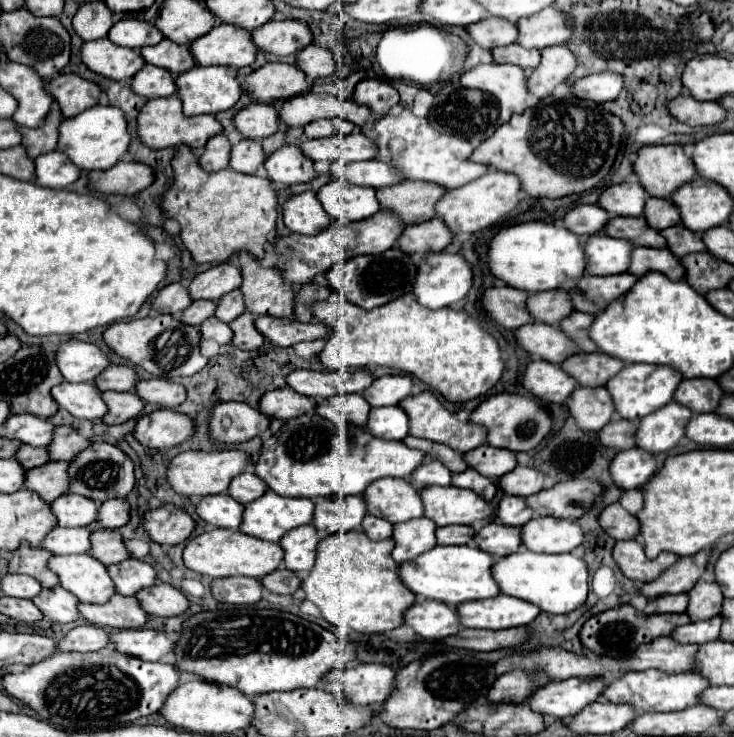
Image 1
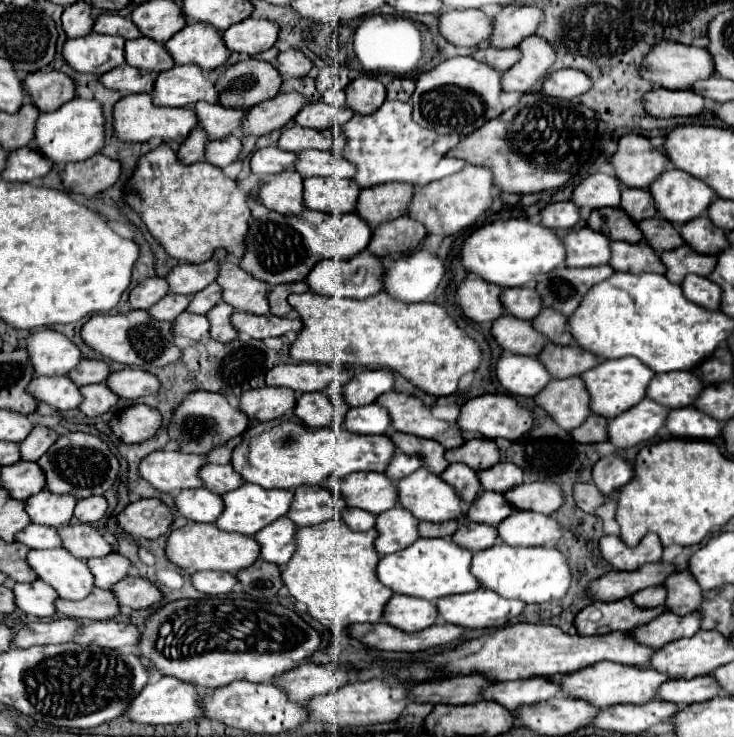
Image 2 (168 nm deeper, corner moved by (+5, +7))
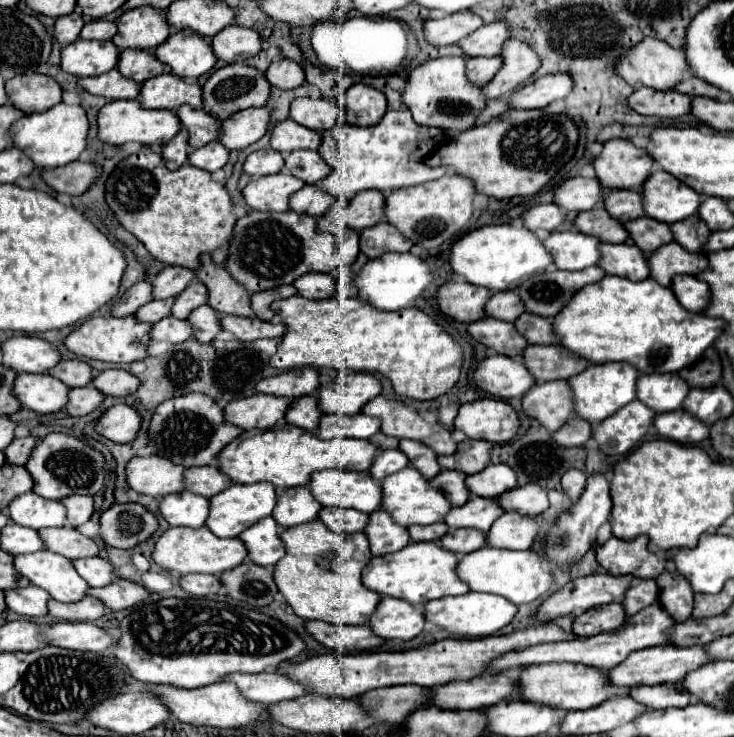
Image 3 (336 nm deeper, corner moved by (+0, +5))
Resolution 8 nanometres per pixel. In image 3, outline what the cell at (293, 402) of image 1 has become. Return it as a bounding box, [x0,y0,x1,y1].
[223,393,291,429]

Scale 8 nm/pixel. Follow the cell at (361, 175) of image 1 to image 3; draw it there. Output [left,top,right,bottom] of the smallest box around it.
[285,151,331,183]

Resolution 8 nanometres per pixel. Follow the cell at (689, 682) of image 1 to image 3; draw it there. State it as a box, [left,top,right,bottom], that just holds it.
[519,663,629,711]

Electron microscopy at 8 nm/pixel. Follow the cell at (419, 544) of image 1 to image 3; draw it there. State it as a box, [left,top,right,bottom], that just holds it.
[365,509,409,555]

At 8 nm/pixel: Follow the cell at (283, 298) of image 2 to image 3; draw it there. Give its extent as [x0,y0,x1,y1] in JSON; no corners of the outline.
[251,285,297,321]

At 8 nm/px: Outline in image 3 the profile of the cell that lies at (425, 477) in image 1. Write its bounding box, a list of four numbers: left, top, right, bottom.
[369,449,409,481]

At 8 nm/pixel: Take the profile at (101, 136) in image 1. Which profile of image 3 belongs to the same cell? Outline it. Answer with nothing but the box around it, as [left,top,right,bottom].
[11,103,89,167]

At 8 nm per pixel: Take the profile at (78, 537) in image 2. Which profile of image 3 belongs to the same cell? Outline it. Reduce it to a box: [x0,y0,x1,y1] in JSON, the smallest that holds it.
[37,527,99,559]

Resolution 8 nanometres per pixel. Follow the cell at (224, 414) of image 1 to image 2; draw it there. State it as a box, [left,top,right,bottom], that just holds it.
[168,391,250,455]

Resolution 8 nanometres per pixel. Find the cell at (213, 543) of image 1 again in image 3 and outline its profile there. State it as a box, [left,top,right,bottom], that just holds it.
[153,527,247,575]

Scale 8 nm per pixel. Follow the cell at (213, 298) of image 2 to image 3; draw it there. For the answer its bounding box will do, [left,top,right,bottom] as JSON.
[171,281,207,319]

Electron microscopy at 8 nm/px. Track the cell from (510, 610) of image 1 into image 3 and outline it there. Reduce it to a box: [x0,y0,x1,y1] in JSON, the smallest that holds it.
[425,593,517,637]

